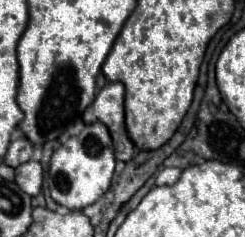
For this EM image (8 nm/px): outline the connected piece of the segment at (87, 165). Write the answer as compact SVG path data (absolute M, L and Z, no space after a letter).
M93 122L93 124L85 124L85 128L77 134L71 136L59 150L53 152L51 162L49 162L49 172L47 172L47 182L49 182L49 192L51 198L57 204L67 206L69 210L83 210L85 206L93 204L95 200L99 200L111 186L111 178L113 178L113 170L115 170L115 156L113 156L113 142L109 136L109 130L105 124L101 122Z

